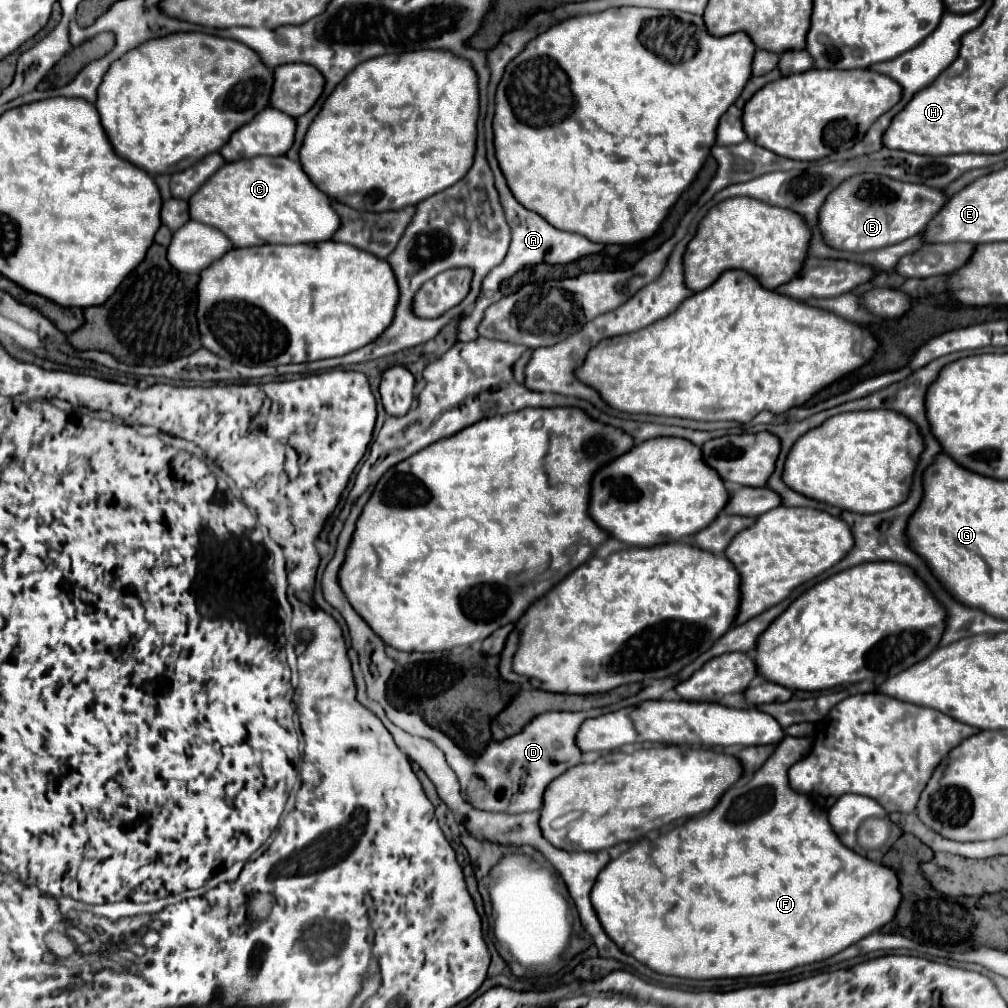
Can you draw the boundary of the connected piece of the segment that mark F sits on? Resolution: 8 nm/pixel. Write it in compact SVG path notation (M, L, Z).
M786 736L776 748L776 752L766 760L766 764L754 772L754 776L746 784L738 784L728 788L722 798L718 800L716 808L706 812L704 816L690 818L682 826L676 826L674 830L662 834L656 840L638 840L632 844L626 852L622 852L616 860L600 872L596 878L596 884L592 888L592 906L594 912L604 928L604 932L610 936L612 942L620 946L624 954L634 956L638 962L646 964L658 974L670 974L670 976L680 976L680 978L690 978L690 980L708 980L708 978L740 978L740 976L760 976L760 974L770 974L770 972L784 972L794 966L804 966L812 964L824 958L830 958L844 948L856 944L856 940L868 936L868 932L878 930L886 922L890 922L896 914L896 908L900 904L900 890L898 890L898 878L896 872L866 860L852 852L850 848L844 848L840 844L838 836L832 832L828 824L827 813L816 805L808 796L800 796L798 792L792 792L788 786L788 768L796 762L802 760L812 748L812 738L802 736L802 738L792 738Z

